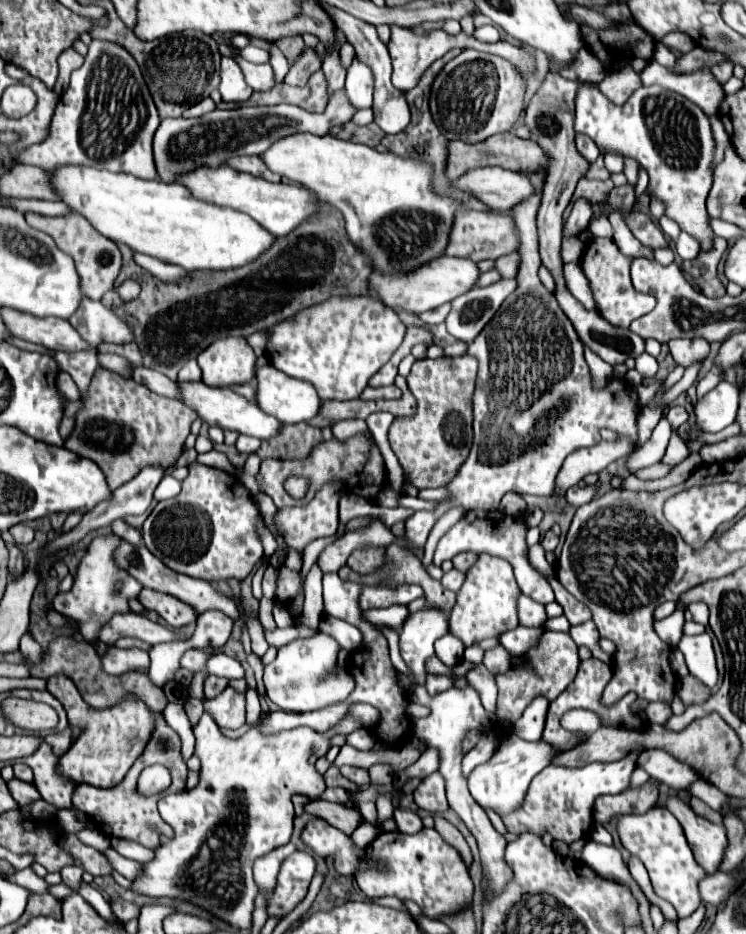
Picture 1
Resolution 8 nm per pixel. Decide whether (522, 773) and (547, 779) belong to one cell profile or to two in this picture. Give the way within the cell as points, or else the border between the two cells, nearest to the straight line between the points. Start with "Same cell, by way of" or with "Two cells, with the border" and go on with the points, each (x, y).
Two cells, with the border (500, 818), (523, 804), (526, 792), (529, 790), (534, 777), (542, 772), (544, 768), (553, 764)

